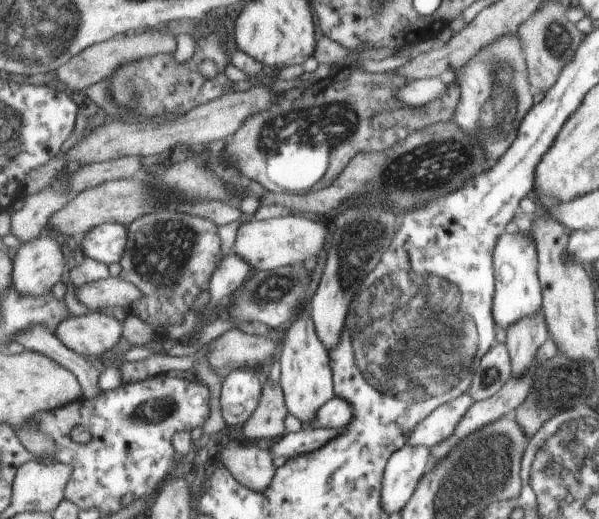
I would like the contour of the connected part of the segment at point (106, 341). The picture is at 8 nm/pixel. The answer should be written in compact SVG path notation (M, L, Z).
M91 310L88 314L65 319L57 334L69 348L97 359L108 350L114 351L124 336L124 327L115 316Z

